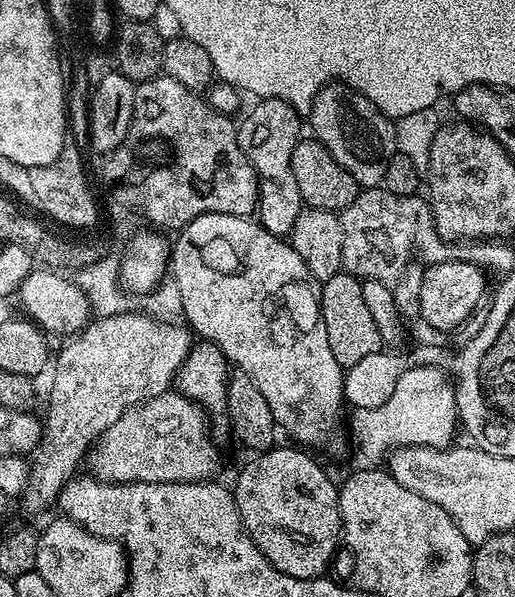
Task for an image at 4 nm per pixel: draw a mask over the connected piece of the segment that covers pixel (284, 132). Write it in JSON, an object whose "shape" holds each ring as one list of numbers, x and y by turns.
{"shape":[[265,98,255,104,257,106,249,112,248,118,239,119,236,131,238,144,246,160,250,160,260,183,260,194,256,198,260,225,265,226,271,234,288,236,291,235,294,220,298,218,302,209,298,180,294,180,292,167,292,153,301,137,301,115,289,102,277,98]]}

